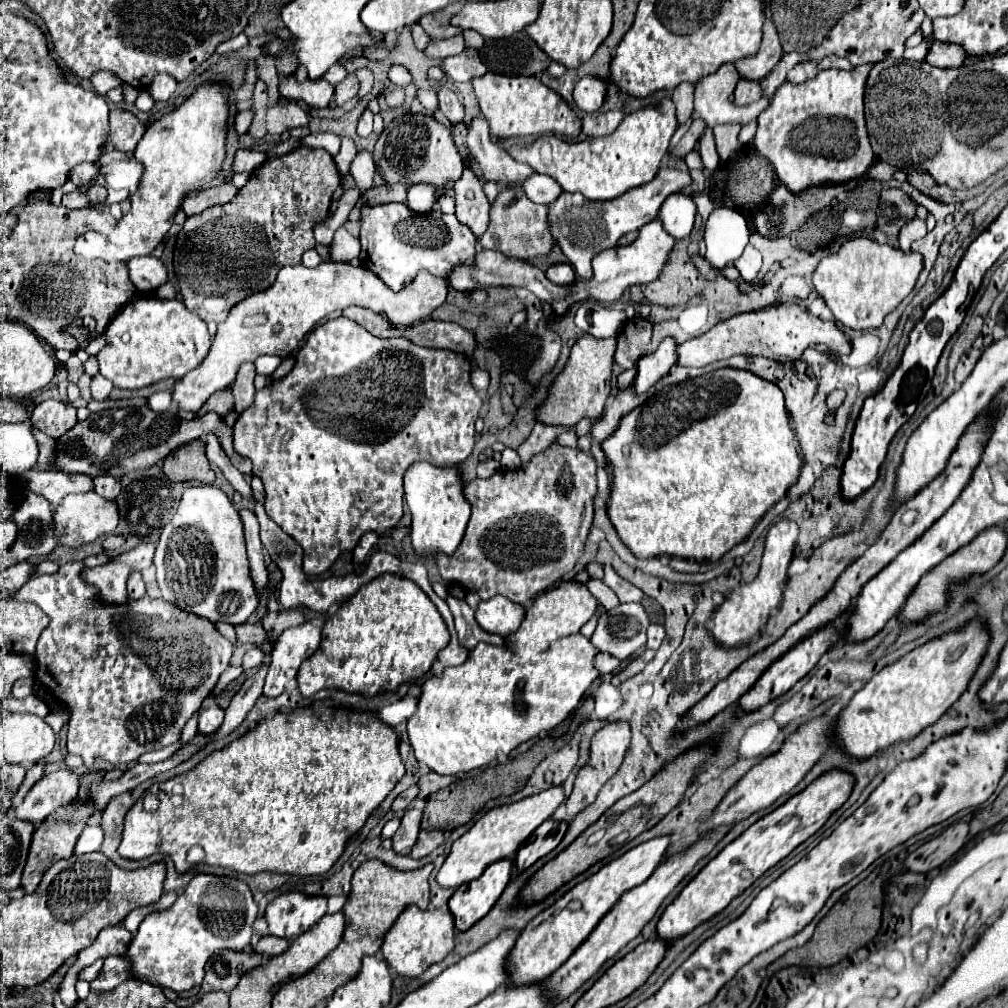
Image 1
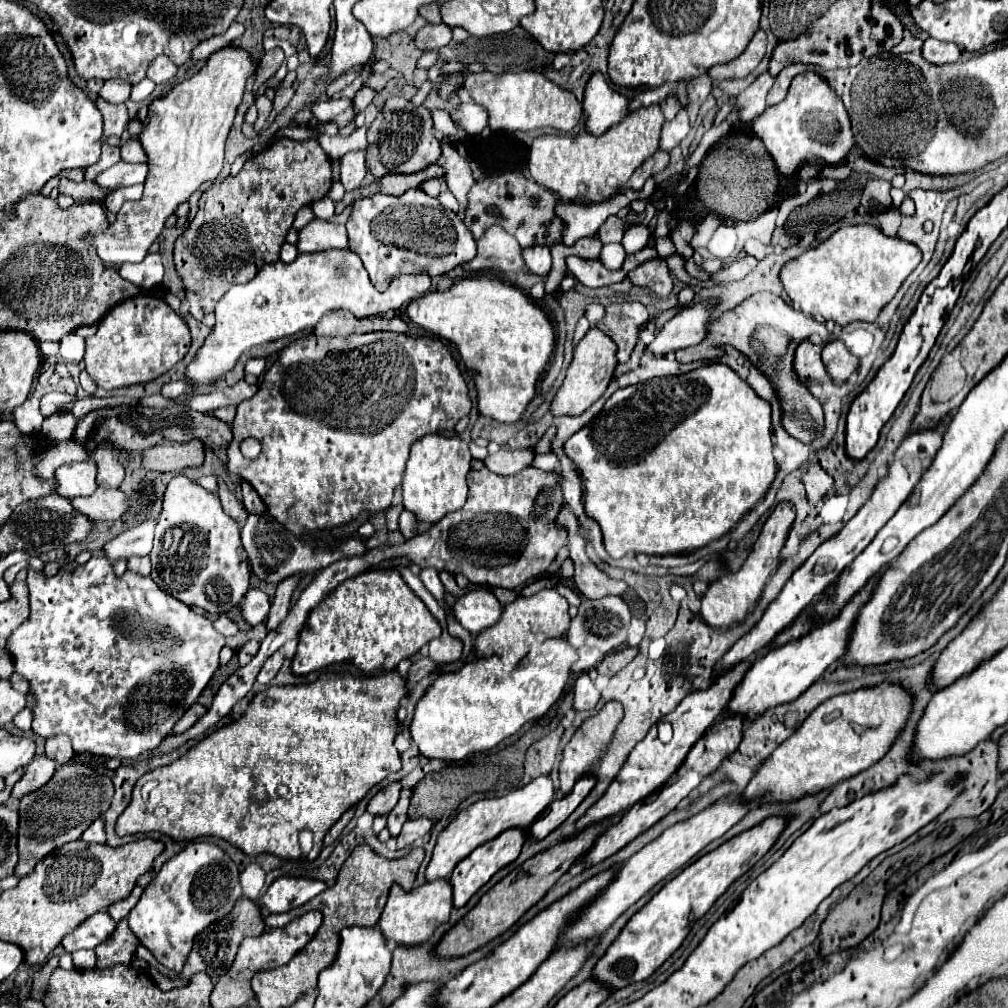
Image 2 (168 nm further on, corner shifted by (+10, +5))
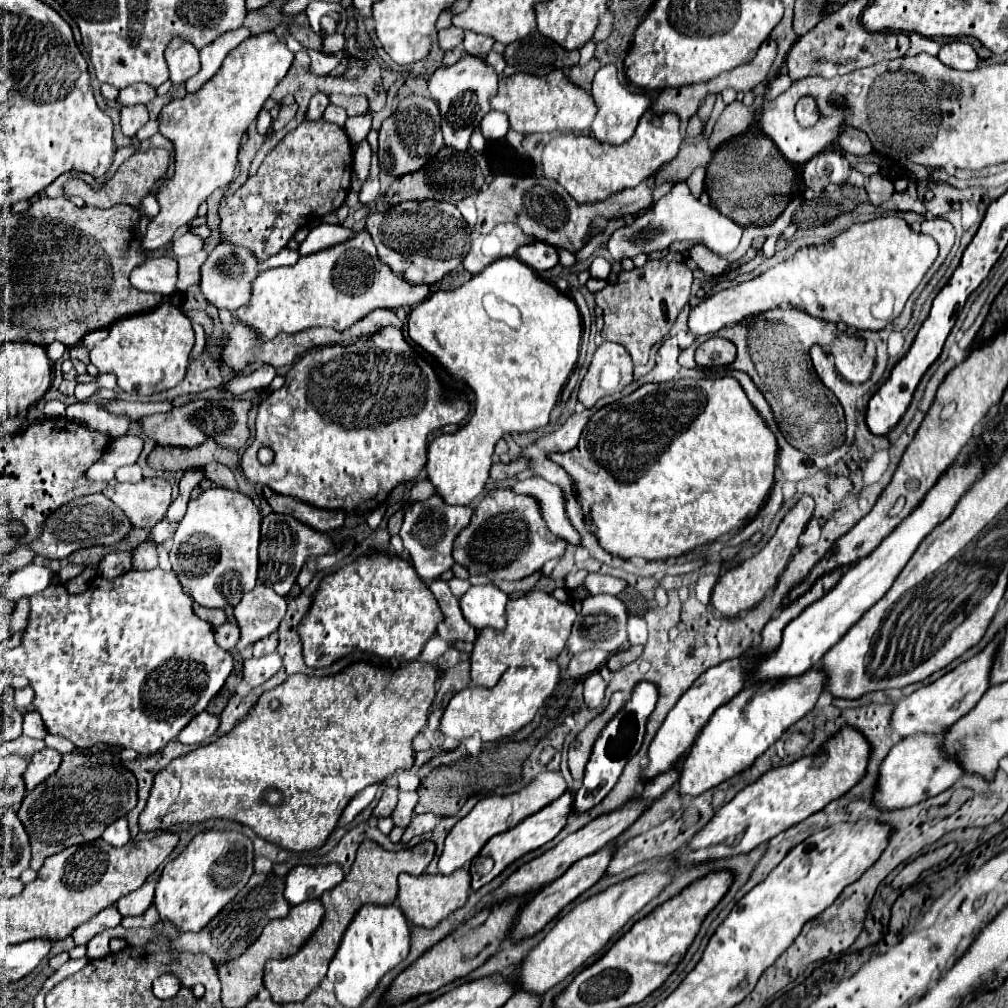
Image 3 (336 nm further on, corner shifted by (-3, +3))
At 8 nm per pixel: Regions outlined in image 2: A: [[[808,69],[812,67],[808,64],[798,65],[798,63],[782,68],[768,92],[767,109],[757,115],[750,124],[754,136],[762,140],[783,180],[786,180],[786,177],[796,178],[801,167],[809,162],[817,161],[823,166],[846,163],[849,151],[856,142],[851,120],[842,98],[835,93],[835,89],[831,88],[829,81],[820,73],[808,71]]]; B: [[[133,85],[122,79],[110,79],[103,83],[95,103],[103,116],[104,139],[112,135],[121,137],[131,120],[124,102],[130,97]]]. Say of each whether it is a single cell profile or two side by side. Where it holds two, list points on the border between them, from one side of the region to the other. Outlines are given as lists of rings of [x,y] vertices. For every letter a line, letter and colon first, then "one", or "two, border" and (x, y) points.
A: two, border (807, 71), (799, 73), (790, 82), (781, 100), (767, 106)
B: two, border (97, 95), (109, 102), (123, 103)

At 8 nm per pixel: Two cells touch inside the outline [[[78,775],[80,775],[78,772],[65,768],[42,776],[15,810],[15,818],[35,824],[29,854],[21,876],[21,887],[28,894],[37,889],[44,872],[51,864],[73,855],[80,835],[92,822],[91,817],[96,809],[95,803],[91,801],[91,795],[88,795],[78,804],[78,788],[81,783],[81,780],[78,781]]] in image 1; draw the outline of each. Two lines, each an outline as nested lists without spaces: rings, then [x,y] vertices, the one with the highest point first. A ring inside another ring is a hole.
[[[65,768],[42,776],[16,808],[15,818],[40,825],[54,810],[77,798],[81,783],[78,775]]]
[[[91,795],[82,798],[80,804],[78,804],[78,798],[76,798],[71,800],[69,804],[54,810],[40,825],[35,825],[29,846],[29,854],[21,876],[21,887],[24,888],[26,893],[31,894],[37,889],[38,884],[42,881],[44,872],[50,868],[51,864],[73,855],[80,835],[83,834],[83,830],[87,825],[92,822],[91,817],[95,809],[95,803],[91,801]]]

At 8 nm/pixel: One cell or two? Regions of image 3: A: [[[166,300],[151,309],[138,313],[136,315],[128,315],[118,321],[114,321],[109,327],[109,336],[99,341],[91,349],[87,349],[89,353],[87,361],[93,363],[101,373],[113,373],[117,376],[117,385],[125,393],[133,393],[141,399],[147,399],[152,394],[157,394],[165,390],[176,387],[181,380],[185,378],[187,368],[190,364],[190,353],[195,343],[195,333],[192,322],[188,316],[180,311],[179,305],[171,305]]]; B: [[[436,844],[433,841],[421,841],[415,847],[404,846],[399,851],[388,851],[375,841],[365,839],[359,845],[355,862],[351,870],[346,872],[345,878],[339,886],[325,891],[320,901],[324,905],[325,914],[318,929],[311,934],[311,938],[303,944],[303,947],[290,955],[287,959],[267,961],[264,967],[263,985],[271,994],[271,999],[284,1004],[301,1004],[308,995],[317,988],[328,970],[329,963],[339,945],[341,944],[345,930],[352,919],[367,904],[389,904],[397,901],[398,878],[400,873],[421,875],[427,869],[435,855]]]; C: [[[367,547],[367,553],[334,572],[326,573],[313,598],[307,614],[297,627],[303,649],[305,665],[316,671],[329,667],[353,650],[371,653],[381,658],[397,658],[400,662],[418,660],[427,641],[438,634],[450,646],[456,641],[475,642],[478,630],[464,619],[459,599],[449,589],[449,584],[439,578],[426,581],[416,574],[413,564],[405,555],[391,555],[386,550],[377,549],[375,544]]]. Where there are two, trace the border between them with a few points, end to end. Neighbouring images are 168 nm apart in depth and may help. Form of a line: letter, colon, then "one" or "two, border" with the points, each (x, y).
A: one
B: one
C: two, border (429, 581), (427, 584), (428, 589), (434, 596), (442, 615), (436, 624), (436, 633)

